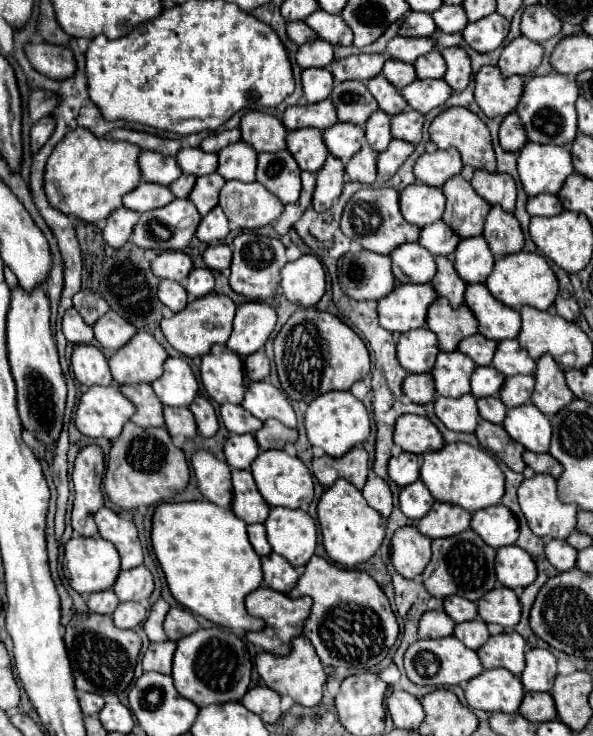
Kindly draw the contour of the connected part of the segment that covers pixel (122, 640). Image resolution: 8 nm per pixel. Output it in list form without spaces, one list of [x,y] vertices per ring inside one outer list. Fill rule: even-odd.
[[[74,614],[64,634],[66,652],[70,658],[74,684],[82,692],[94,692],[100,696],[116,696],[132,684],[134,666],[138,662],[140,638],[134,630],[120,630],[110,616],[102,614]]]

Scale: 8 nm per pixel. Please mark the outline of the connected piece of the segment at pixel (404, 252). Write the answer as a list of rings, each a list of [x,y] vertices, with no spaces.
[[[402,244],[392,254],[392,272],[398,282],[430,282],[436,274],[434,256],[420,244]]]

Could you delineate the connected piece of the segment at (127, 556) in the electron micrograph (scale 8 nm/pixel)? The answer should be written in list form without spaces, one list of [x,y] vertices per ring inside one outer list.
[[[102,508],[96,514],[96,524],[100,536],[116,546],[122,560],[122,570],[130,570],[142,564],[142,546],[134,522],[120,518],[110,508]]]

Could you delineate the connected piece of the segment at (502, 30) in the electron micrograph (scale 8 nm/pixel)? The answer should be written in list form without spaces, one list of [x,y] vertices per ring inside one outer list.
[[[494,12],[478,22],[470,22],[462,30],[462,36],[470,48],[484,54],[484,52],[496,50],[502,44],[502,40],[508,34],[508,28],[510,28],[510,22]]]

